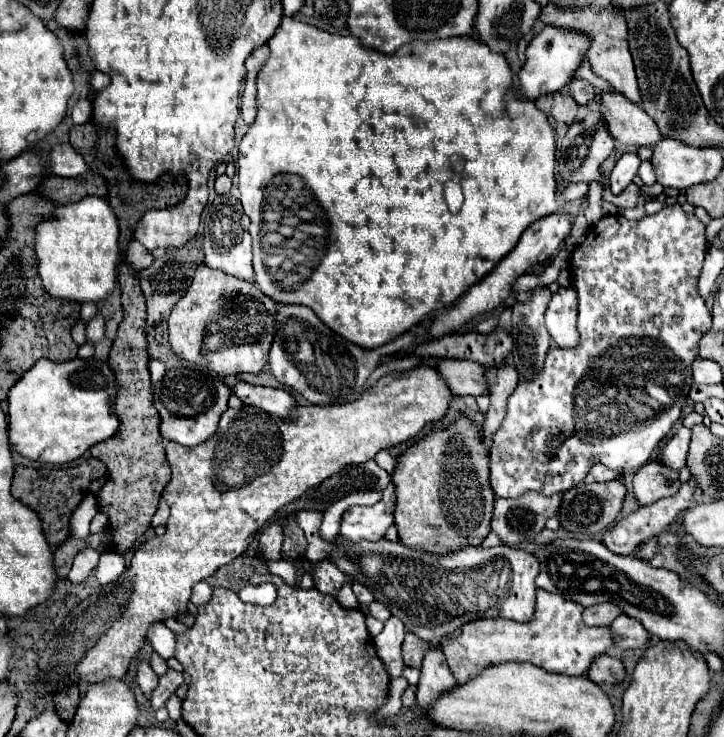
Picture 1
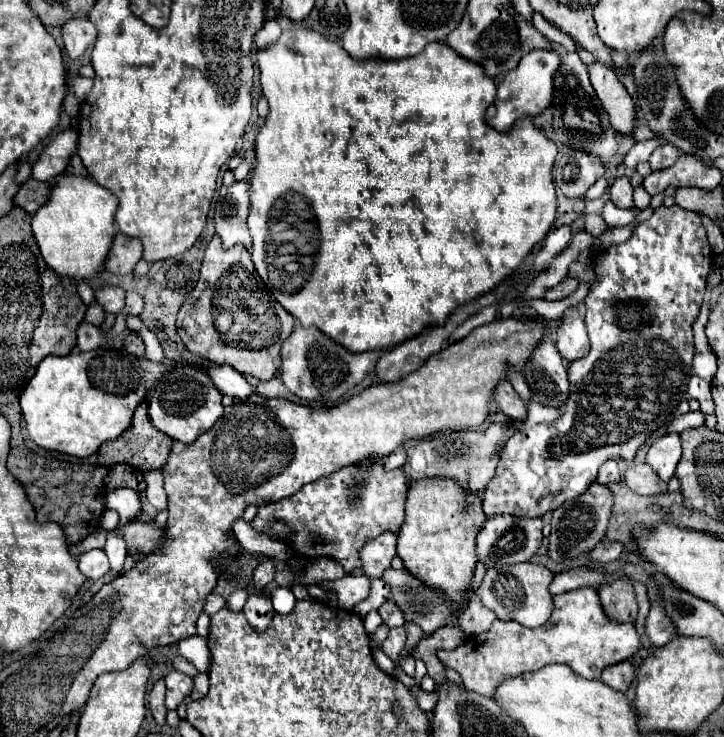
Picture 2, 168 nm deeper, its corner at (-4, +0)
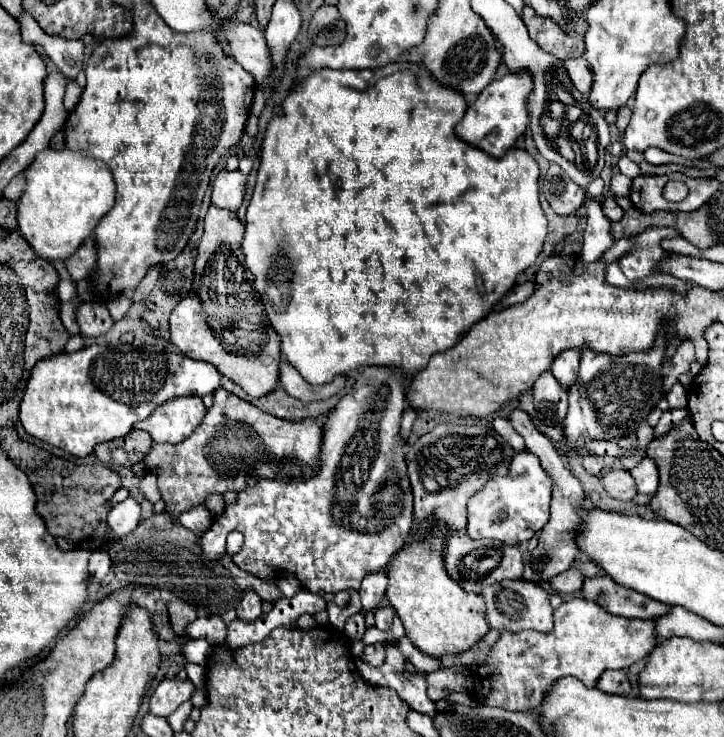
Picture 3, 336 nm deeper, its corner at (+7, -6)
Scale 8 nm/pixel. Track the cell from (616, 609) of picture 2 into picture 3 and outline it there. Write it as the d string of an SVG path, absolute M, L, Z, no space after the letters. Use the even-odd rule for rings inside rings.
M593 576L583 580L583 598L597 602L601 608L615 616L623 618L641 618L641 620L653 620L657 616L665 616L669 612L669 604L657 602L645 594L631 592L625 586L615 584L609 576Z

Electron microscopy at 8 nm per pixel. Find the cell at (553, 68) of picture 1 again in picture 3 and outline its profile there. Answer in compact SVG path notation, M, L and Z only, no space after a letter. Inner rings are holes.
M505 72L499 80L495 78L481 96L477 96L463 116L463 120L455 126L455 134L459 140L483 150L493 158L501 158L509 148L515 146L517 138L529 126L529 112L527 112L527 94L531 92L531 76L527 72L511 74Z

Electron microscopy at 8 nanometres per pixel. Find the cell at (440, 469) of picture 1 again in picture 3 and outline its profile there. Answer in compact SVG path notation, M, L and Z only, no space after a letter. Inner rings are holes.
M437 524L437 528L433 528L433 536L427 540L417 542L417 538L411 536L409 544L391 560L391 568L387 572L387 598L405 626L405 634L417 650L433 658L467 652L475 648L489 632L483 596L461 592L459 584L449 580L443 568L443 546L447 540L445 534L447 532Z

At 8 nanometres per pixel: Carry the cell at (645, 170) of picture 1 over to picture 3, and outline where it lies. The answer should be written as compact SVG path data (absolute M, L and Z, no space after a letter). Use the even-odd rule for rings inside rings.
M621 156L621 158L619 158L619 172L625 174L627 178L637 178L637 176L641 174L641 172L639 172L639 164L633 162L633 160L627 158L627 156Z

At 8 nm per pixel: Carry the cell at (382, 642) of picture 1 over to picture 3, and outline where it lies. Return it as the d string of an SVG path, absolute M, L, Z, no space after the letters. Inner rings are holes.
M371 644L363 648L363 654L359 656L369 666L381 666L385 662L385 646L383 644Z

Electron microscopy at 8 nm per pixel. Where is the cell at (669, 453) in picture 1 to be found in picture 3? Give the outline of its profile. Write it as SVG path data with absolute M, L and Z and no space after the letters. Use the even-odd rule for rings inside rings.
M643 458L643 462L631 470L631 476L635 480L635 488L639 494L647 494L653 496L657 492L659 486L659 474L657 474L657 466L651 458Z

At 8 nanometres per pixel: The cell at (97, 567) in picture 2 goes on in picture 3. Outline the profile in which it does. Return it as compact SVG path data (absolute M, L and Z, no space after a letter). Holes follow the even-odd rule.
M97 550L97 552L91 554L91 558L89 558L89 574L93 578L105 578L109 568L111 568L111 560L109 560L107 552Z

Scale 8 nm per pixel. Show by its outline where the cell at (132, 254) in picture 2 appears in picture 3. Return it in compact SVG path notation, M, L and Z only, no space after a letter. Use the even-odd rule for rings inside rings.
M93 238L85 240L85 244L81 244L81 248L69 256L69 260L65 260L65 266L67 266L67 272L71 274L71 278L75 282L79 280L87 280L91 276L91 270L97 262L97 250L95 250L95 242Z

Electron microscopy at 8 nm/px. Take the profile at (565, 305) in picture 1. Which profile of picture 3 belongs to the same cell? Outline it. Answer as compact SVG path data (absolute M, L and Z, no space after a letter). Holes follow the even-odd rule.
M565 350L553 360L551 374L557 378L557 382L563 388L569 388L575 384L577 370L579 370L579 358L581 358L579 350Z

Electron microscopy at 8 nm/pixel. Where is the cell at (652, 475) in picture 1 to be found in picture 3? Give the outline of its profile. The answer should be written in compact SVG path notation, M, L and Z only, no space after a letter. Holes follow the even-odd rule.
M609 470L601 478L601 482L603 482L603 488L607 490L607 494L615 500L631 500L637 494L633 476L627 470Z

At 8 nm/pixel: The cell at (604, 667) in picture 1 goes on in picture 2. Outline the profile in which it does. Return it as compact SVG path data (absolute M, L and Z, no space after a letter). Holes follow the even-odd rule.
M624 660L624 662L620 662L620 664L612 664L612 666L608 666L608 668L602 670L600 680L602 680L604 684L612 686L614 690L626 692L628 686L630 686L632 680L634 680L634 668L632 668L632 664L630 664L628 660Z

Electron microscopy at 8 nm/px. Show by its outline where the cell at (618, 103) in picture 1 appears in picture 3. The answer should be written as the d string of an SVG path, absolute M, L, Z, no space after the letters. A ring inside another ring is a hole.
M567 58L567 60L563 60L563 68L565 68L565 72L569 72L573 86L581 94L589 94L591 84L593 84L593 74L587 66L587 60L585 58Z

